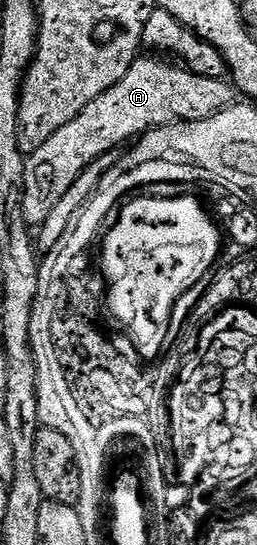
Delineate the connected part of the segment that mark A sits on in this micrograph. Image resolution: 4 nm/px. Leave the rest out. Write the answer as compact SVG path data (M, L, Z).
M157 55L138 56L127 75L123 75L115 87L103 91L99 99L87 103L87 107L83 107L83 111L79 111L67 127L59 127L59 131L55 131L55 135L39 147L39 151L28 154L23 215L30 226L40 227L47 215L51 215L55 203L63 199L71 183L75 183L75 179L79 179L85 168L99 159L99 155L120 150L124 141L132 142L152 130L164 129L166 125L207 119L234 104L234 101L235 89L228 80L216 81L195 75L184 65Z

